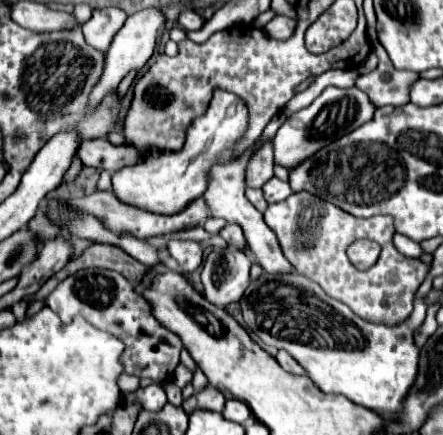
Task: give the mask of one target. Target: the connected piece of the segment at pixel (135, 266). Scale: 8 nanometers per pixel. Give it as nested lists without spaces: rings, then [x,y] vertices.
[[[94,244],[90,246],[78,260],[68,262],[58,274],[54,274],[38,292],[36,292],[36,300],[46,300],[46,296],[64,280],[68,278],[68,274],[74,274],[76,270],[84,270],[84,268],[108,268],[108,270],[116,270],[120,274],[124,274],[124,278],[128,278],[130,282],[140,282],[140,278],[146,272],[146,266],[140,264],[138,260],[134,260],[132,256],[128,256],[124,250],[120,250],[118,246],[106,246],[106,244]]]

